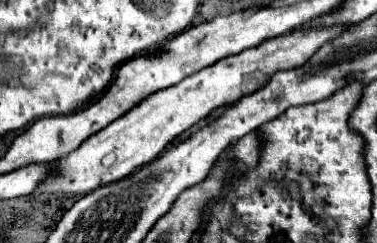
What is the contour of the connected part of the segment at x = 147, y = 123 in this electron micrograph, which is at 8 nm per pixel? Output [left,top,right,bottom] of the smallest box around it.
[38,25,350,193]

